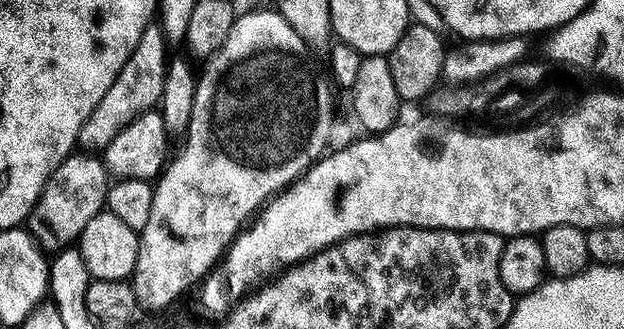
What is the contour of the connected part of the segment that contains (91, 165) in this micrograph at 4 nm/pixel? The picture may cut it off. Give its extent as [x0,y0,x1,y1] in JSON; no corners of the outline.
[29,151,109,247]

